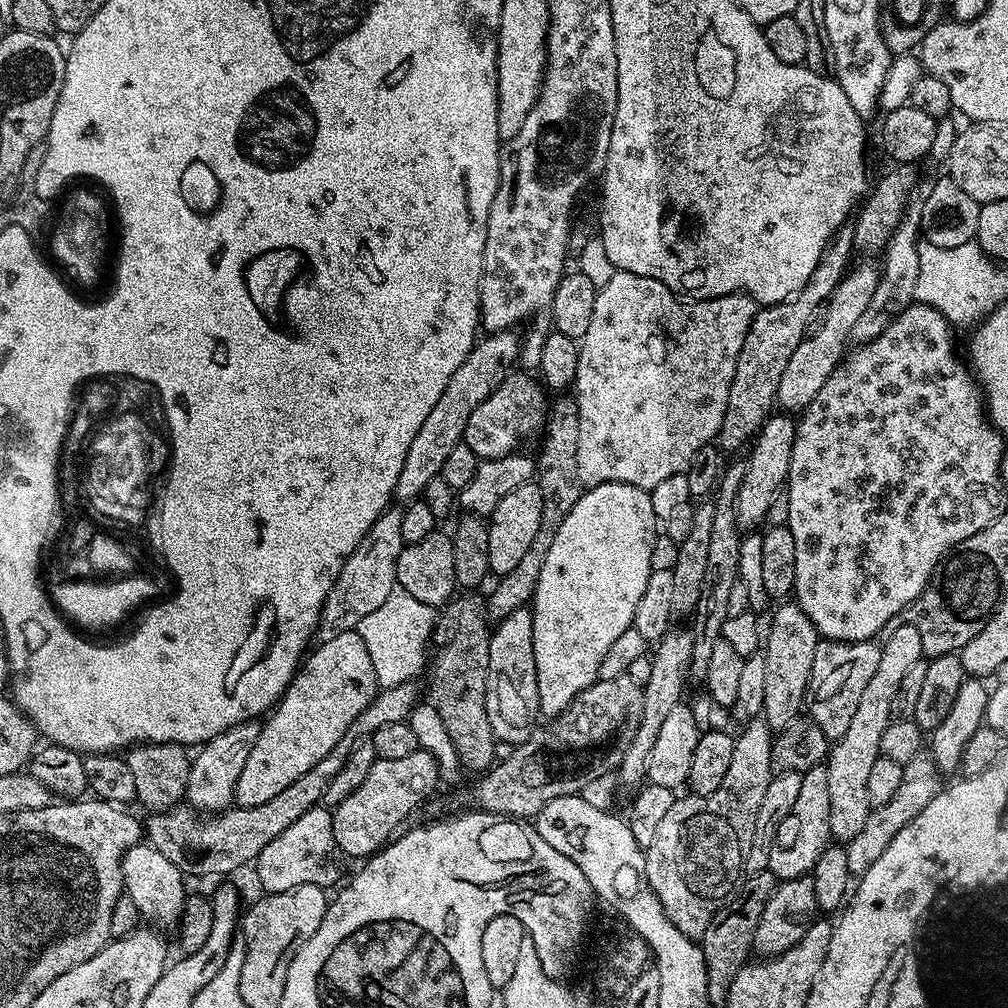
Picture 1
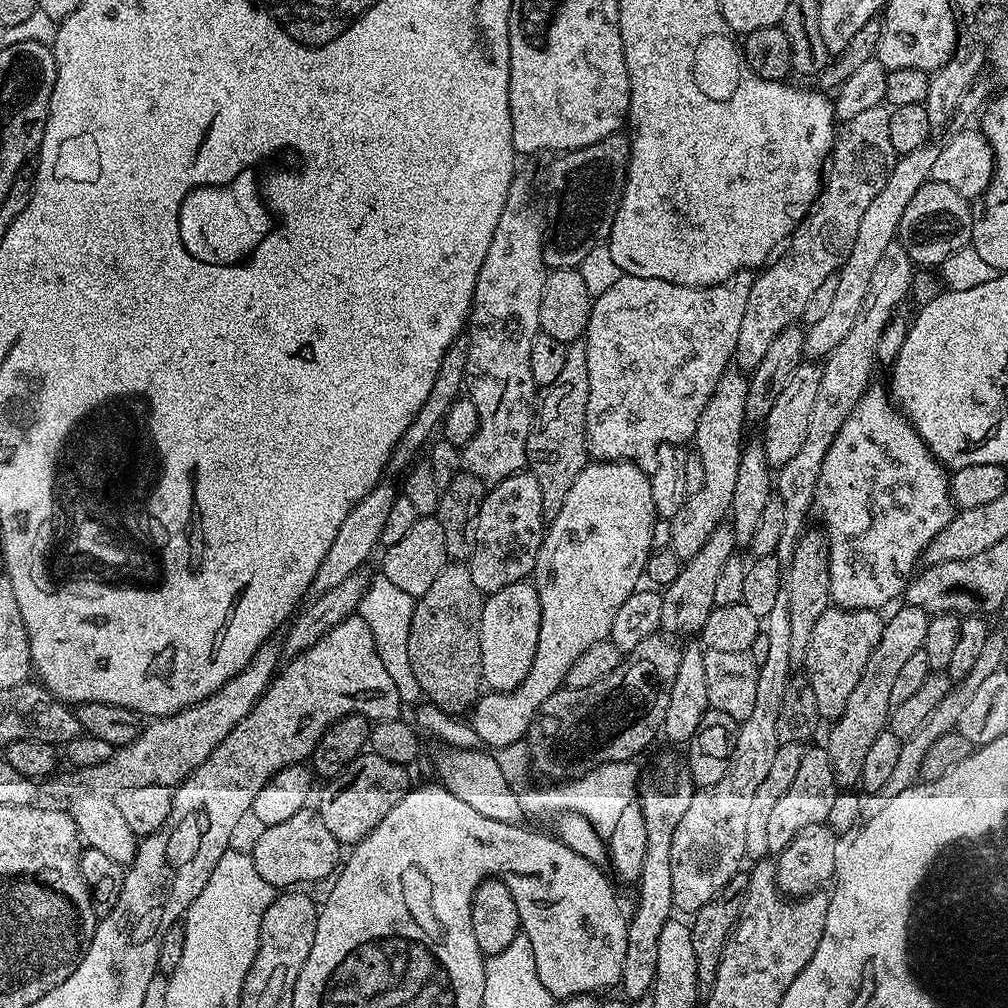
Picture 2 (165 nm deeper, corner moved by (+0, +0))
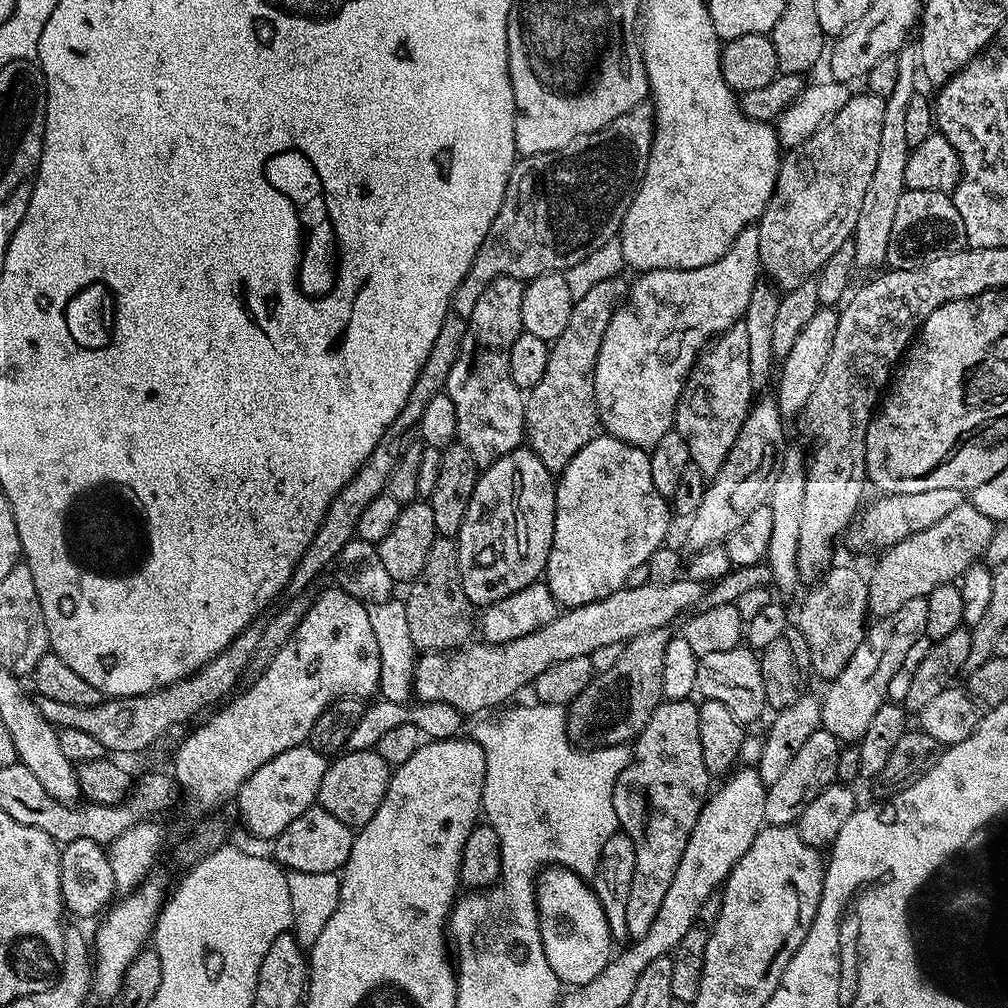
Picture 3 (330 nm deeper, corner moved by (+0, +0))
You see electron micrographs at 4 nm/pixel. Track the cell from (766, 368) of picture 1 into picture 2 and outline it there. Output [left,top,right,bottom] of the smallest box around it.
[734,104,897,369]

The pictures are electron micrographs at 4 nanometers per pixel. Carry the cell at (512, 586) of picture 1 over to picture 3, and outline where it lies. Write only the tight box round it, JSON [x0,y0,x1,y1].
[524,275,630,474]

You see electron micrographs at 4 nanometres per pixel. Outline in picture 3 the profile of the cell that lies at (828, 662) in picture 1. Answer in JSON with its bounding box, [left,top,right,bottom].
[800,568,869,681]

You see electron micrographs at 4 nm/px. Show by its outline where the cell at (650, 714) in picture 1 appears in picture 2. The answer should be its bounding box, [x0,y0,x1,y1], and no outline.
[660,526,737,636]

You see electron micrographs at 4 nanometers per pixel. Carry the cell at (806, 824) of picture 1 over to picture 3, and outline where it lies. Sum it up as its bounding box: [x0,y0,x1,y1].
[765,727,842,825]

